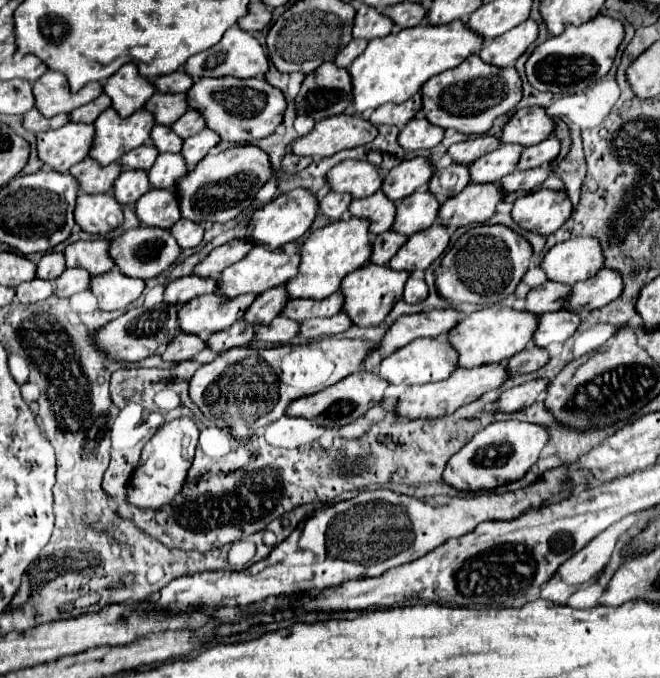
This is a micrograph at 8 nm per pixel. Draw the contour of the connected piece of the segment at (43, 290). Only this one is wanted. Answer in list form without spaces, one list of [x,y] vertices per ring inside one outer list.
[[[32,279],[22,283],[16,289],[16,301],[28,303],[28,301],[44,301],[54,293],[54,283],[52,281],[42,281],[42,279]]]

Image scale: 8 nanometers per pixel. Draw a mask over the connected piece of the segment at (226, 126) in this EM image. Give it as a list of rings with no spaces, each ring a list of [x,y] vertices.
[[[202,77],[194,81],[194,85],[188,89],[186,103],[190,109],[200,111],[200,115],[204,115],[208,129],[216,131],[222,141],[232,141],[232,143],[252,143],[256,139],[272,135],[274,129],[282,123],[286,109],[286,101],[280,89],[272,87],[262,77],[252,77],[252,79]]]

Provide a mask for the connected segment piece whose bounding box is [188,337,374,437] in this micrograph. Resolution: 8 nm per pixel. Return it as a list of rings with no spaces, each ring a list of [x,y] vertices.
[[[324,337],[320,341],[310,341],[310,343],[300,343],[292,347],[238,347],[238,349],[228,349],[226,353],[220,353],[214,361],[202,365],[194,377],[190,379],[190,399],[192,403],[202,411],[204,423],[208,427],[218,427],[218,429],[228,429],[236,437],[246,437],[252,435],[254,431],[266,427],[268,423],[276,421],[286,413],[288,405],[296,401],[302,395],[314,395],[340,379],[356,373],[362,369],[362,361],[366,355],[372,351],[372,343],[360,341],[360,339],[340,339],[340,337]]]

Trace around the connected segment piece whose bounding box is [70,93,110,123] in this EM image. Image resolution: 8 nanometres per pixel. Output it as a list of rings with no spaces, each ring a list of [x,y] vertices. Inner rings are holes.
[[[102,93],[96,101],[92,101],[92,103],[88,103],[88,105],[82,105],[82,107],[74,109],[74,111],[70,113],[70,121],[94,123],[96,117],[98,117],[104,109],[108,109],[108,107],[110,107],[110,99],[108,99],[108,95]]]

